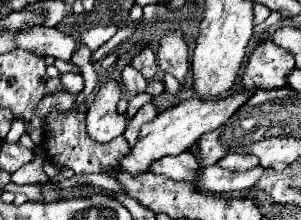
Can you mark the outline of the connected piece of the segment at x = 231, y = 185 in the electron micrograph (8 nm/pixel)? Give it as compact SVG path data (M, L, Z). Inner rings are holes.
M213 164L209 168L201 170L201 178L195 180L195 186L199 190L205 190L209 194L229 194L229 192L237 192L237 190L245 190L257 184L257 180L263 174L263 166L255 166L253 170L247 172L229 172L223 170L221 166Z

